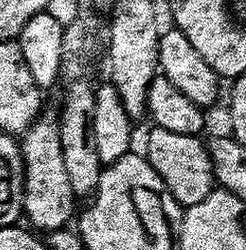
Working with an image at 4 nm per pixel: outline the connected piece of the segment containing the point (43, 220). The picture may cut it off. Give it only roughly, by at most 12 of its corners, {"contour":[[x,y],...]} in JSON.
{"contour":[[57,113],[19,137],[23,219],[40,234],[74,220]]}

